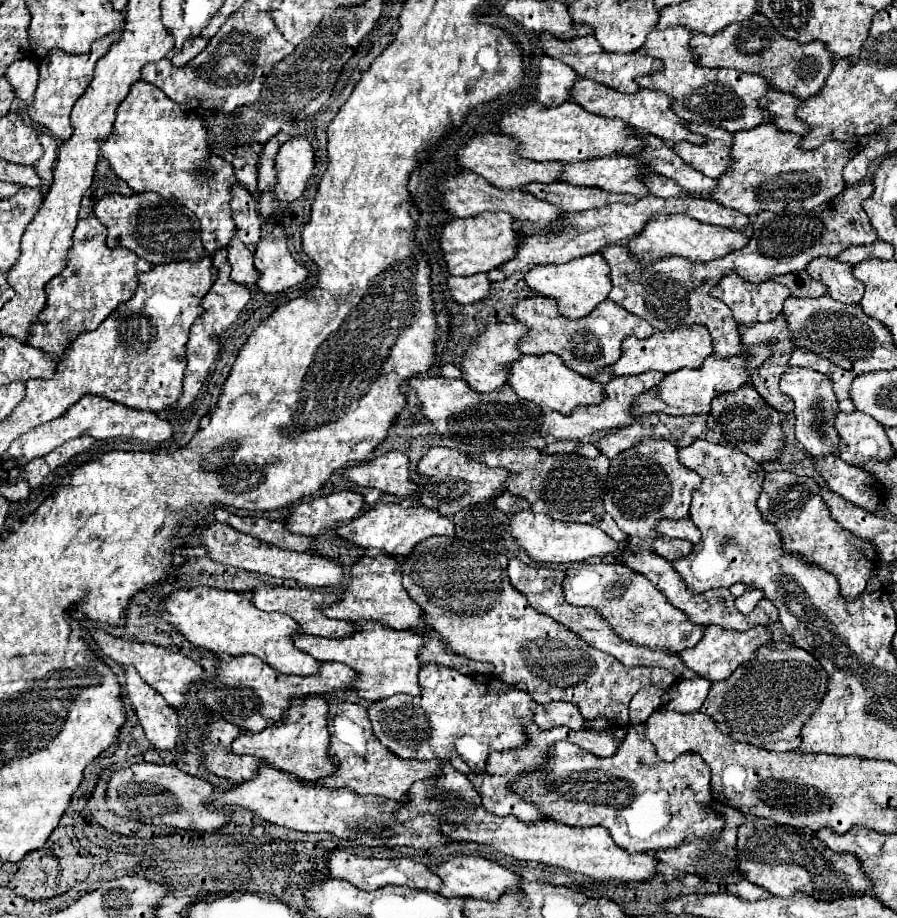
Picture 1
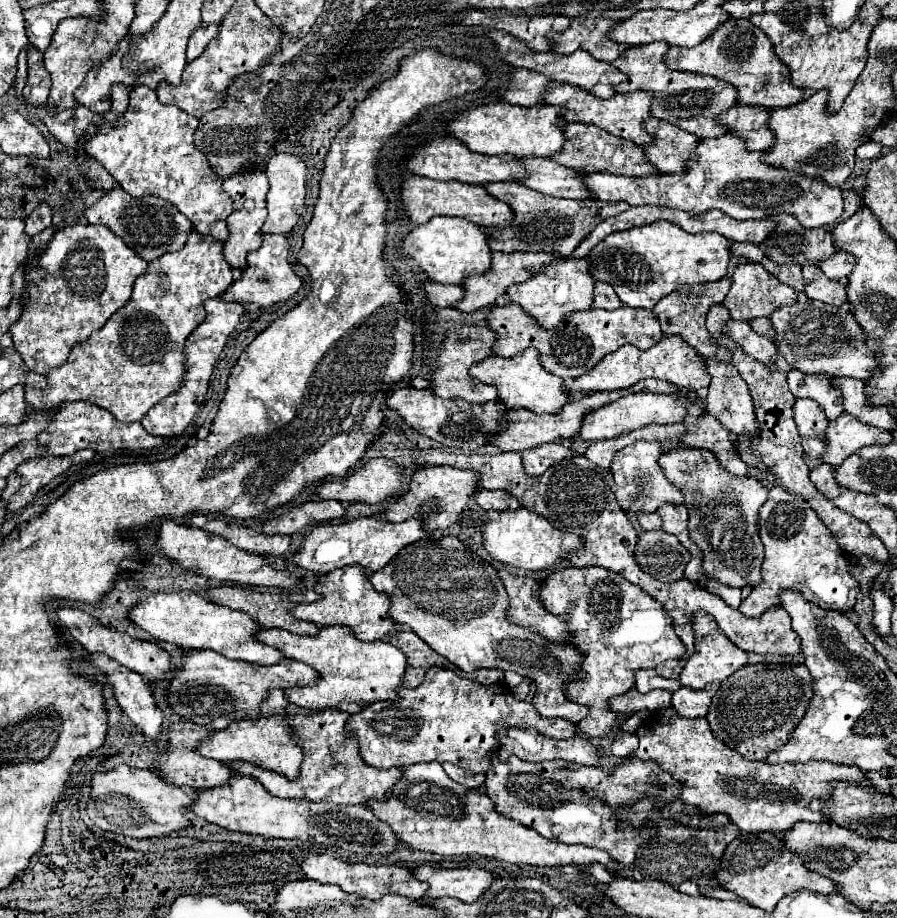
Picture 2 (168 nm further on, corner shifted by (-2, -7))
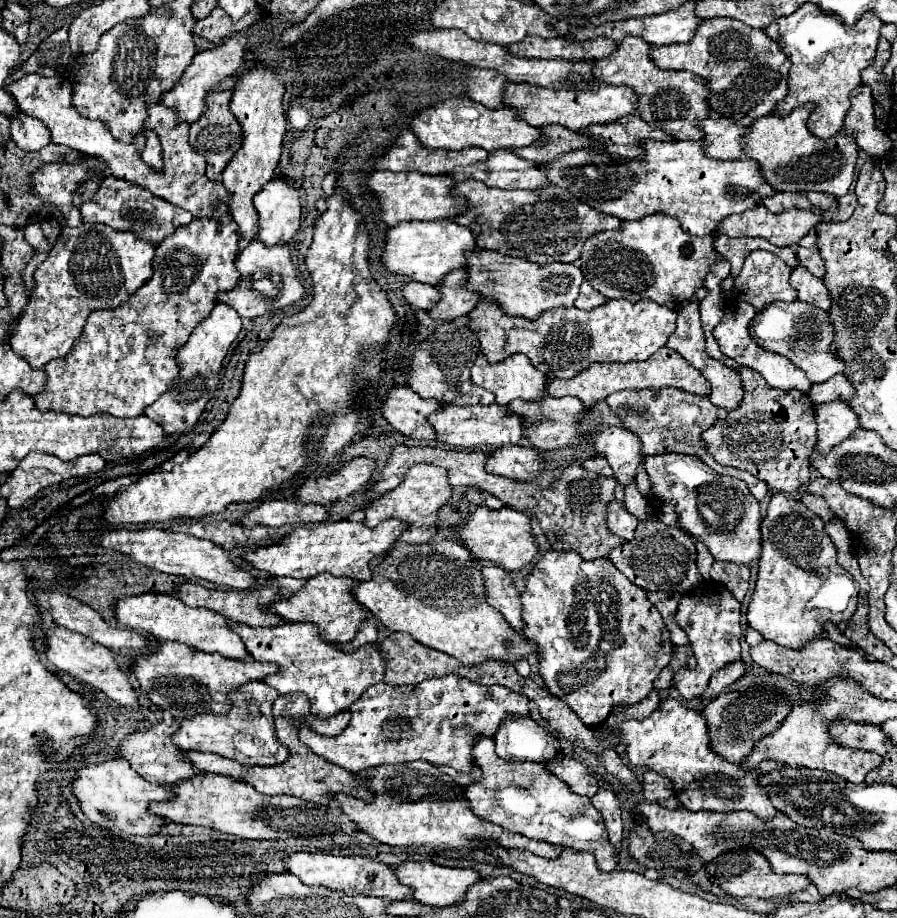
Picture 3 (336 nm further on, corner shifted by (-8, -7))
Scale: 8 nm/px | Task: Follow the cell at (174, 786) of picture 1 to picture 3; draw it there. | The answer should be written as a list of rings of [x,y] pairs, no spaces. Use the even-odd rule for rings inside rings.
[[[108,760],[108,762],[84,766],[76,772],[70,786],[74,796],[78,798],[82,812],[92,822],[100,824],[102,828],[110,828],[126,834],[138,834],[138,836],[158,834],[160,828],[164,826],[164,818],[156,818],[154,814],[148,814],[148,802],[172,798],[172,792],[168,788],[146,782],[124,760]]]

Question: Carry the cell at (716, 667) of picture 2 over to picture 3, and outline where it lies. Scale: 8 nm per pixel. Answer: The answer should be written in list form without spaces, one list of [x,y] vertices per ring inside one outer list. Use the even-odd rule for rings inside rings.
[[[704,582],[696,590],[682,596],[674,618],[678,626],[688,634],[692,654],[698,662],[696,668],[680,668],[674,674],[674,688],[686,700],[700,698],[708,688],[714,670],[722,668],[728,662],[740,660],[740,636],[742,636],[740,602],[724,586],[714,582]]]

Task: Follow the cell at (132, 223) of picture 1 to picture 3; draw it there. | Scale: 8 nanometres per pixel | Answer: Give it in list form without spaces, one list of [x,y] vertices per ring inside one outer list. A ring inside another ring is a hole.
[[[106,176],[104,182],[100,184],[98,192],[80,206],[80,216],[82,222],[90,222],[90,224],[106,224],[110,228],[116,230],[130,230],[134,232],[138,238],[150,240],[152,244],[160,244],[168,234],[172,234],[178,226],[184,226],[192,220],[192,214],[150,194],[148,190],[130,184],[126,180],[120,180],[116,176]]]

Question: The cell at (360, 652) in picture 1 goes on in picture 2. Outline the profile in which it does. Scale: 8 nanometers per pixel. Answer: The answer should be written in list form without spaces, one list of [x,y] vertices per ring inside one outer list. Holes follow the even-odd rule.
[[[346,626],[322,628],[316,636],[298,636],[280,628],[264,628],[260,632],[260,642],[282,650],[288,658],[304,662],[318,670],[320,680],[314,686],[302,690],[286,690],[292,704],[302,708],[338,708],[348,714],[358,714],[362,706],[376,700],[394,700],[396,690],[402,686],[406,672],[406,656],[388,642],[362,642]]]

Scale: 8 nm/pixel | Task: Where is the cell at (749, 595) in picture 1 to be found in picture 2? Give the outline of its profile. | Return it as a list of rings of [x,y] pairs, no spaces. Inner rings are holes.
[[[774,486],[768,492],[768,500],[760,508],[758,520],[760,540],[766,556],[762,564],[762,584],[752,588],[750,596],[742,600],[740,612],[748,618],[758,618],[770,606],[778,604],[778,592],[784,588],[796,588],[806,600],[820,608],[846,612],[853,608],[860,592],[859,583],[850,576],[850,558],[838,548],[832,532],[808,506],[802,496],[786,492],[782,486]]]

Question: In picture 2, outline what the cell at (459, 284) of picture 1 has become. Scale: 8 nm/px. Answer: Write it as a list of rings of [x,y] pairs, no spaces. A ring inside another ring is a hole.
[[[428,282],[424,286],[428,300],[434,306],[446,308],[446,306],[458,306],[458,302],[466,296],[466,290],[462,286],[452,286],[452,284],[438,284],[438,282]]]

